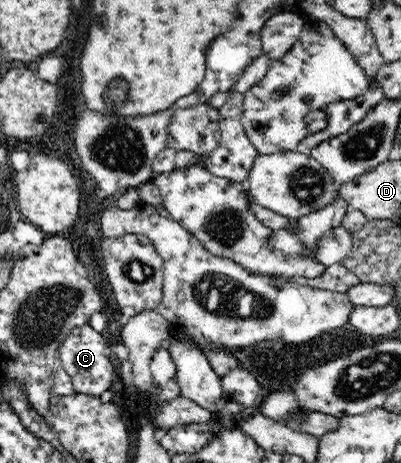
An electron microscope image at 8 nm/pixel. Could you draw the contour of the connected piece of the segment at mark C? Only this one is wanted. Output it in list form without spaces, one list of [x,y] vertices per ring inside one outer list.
[[[89,323],[73,328],[60,345],[61,367],[71,376],[76,393],[99,397],[103,391],[110,389],[115,379],[115,367],[107,357],[107,342]]]

